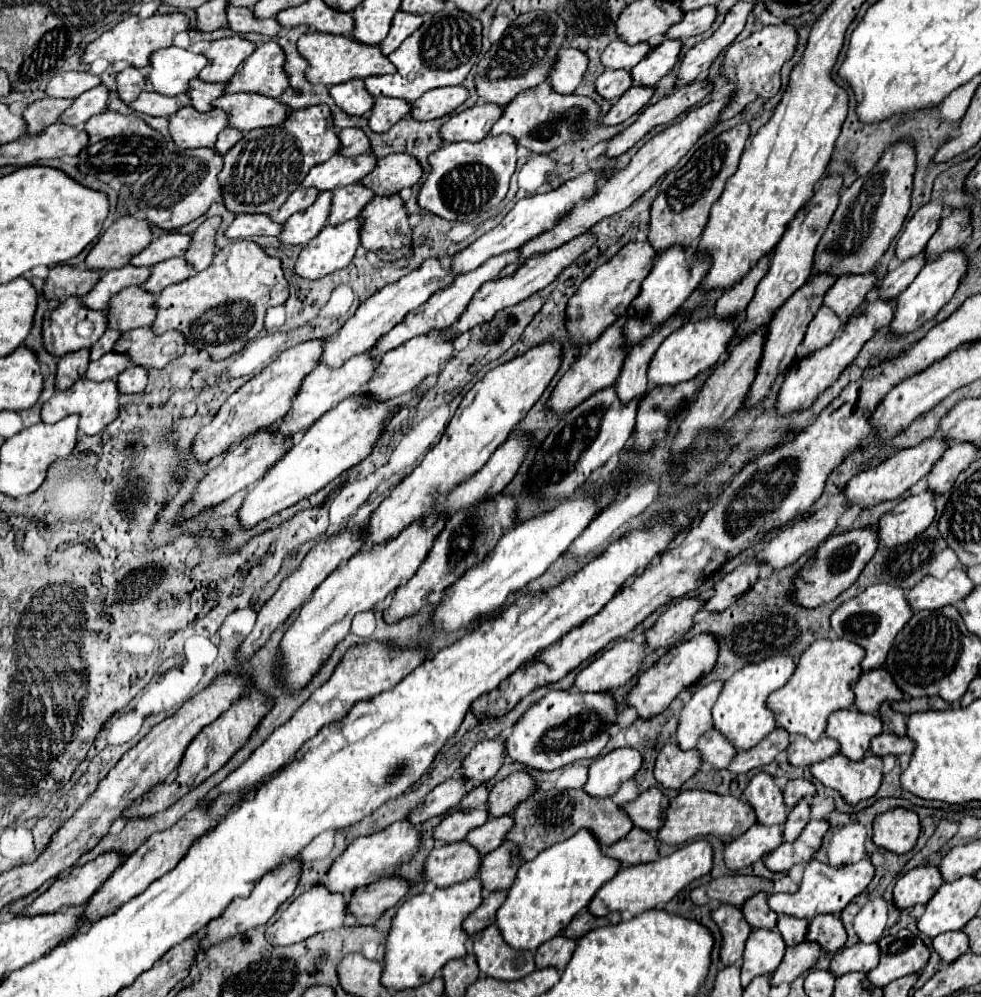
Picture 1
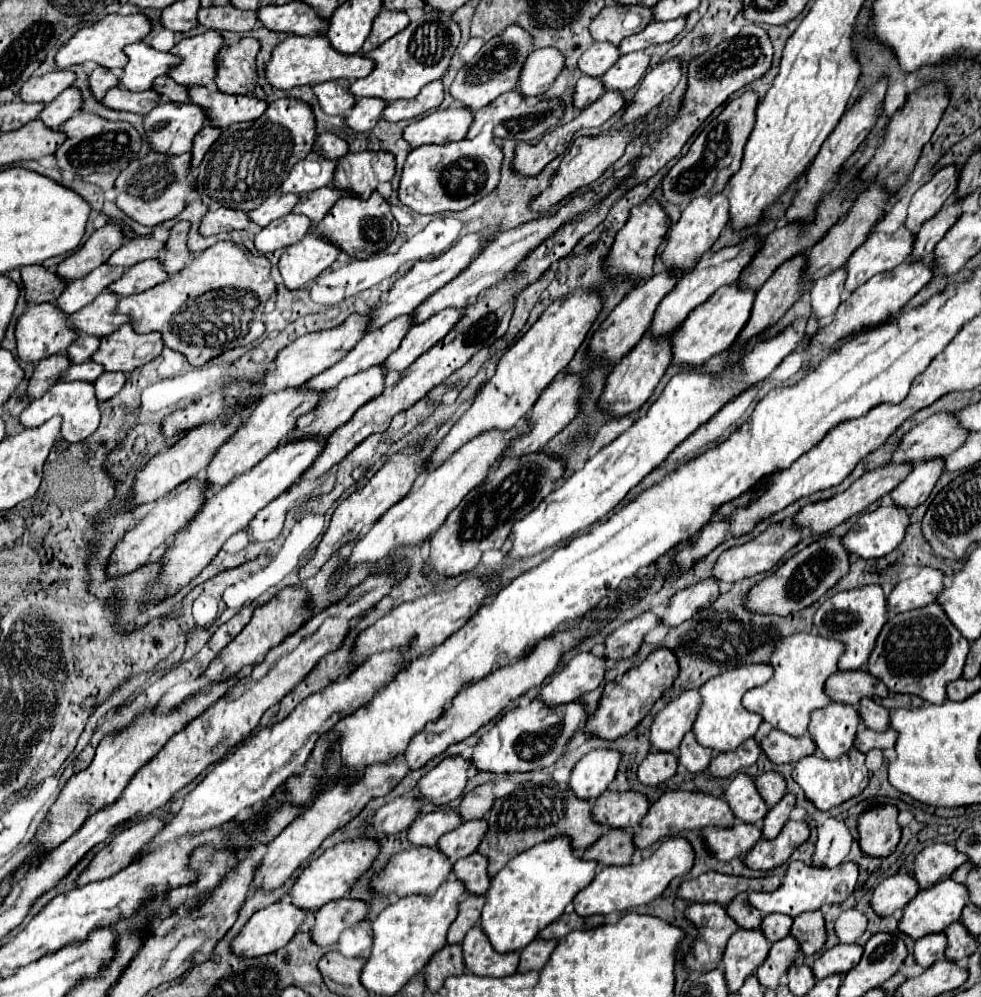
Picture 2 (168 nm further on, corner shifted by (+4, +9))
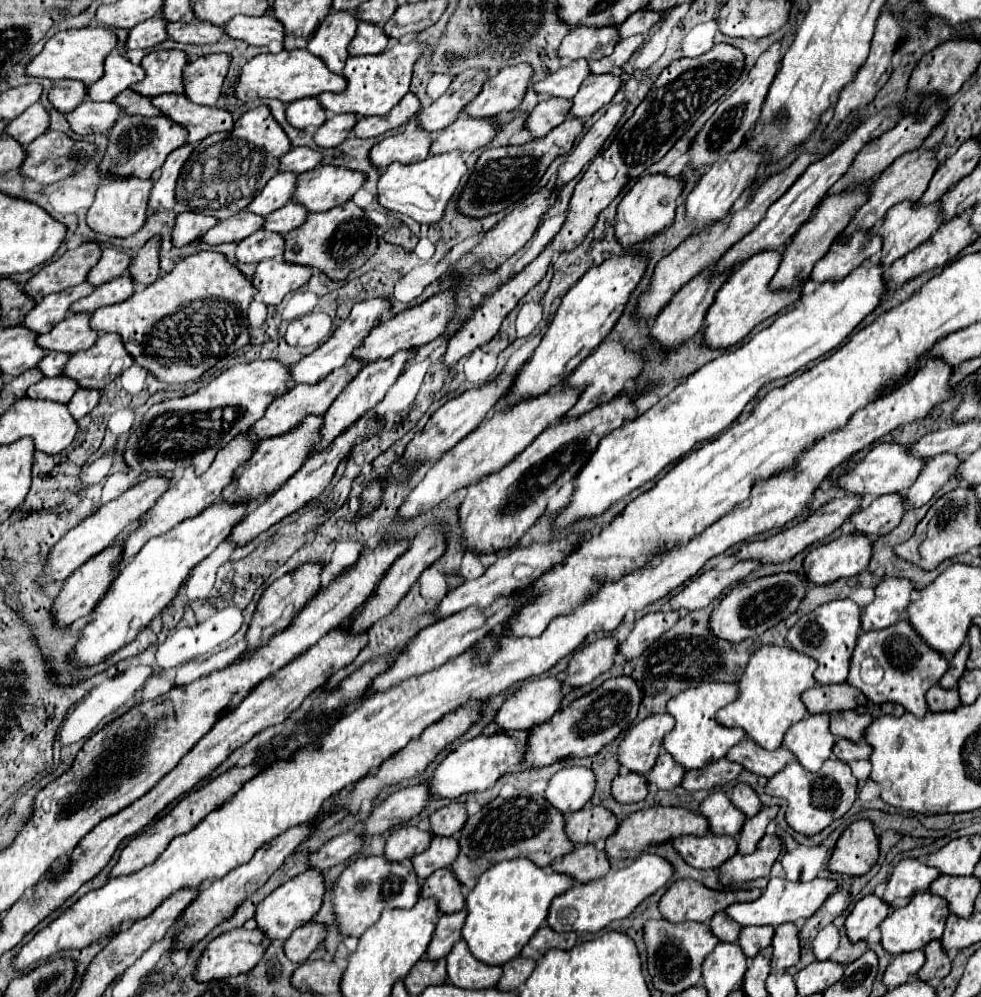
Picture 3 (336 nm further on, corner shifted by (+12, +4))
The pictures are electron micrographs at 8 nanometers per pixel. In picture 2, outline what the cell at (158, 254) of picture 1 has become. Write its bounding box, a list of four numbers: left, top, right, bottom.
[107,238,165,268]

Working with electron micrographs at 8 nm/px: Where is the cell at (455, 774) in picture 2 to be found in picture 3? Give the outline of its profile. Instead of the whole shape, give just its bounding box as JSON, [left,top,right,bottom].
[363,783,431,835]

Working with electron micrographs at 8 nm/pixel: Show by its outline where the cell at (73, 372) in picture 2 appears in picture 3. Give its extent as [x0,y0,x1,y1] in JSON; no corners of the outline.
[27,375,77,403]

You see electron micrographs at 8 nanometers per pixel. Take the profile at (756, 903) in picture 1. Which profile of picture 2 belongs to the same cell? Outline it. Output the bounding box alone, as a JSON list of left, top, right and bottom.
[727,894,761,930]

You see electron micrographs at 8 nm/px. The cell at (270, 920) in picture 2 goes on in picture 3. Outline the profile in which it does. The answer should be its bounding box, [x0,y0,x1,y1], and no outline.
[195,925,267,981]

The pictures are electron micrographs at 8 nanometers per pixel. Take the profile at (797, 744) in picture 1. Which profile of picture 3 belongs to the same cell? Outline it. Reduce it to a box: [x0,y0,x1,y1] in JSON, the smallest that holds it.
[727,737,795,777]

